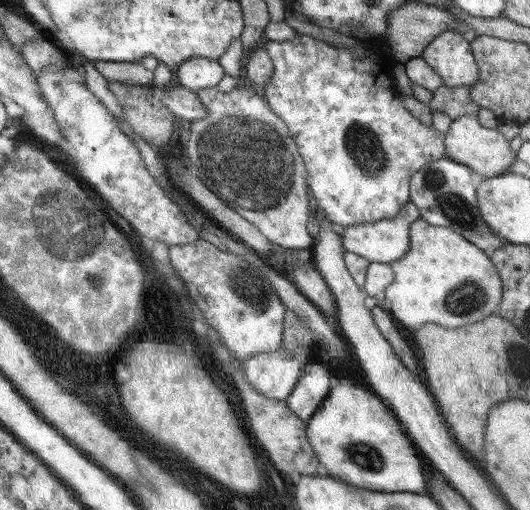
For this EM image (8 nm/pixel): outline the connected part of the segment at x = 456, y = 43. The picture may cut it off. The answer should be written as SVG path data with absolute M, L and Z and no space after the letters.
M465 32L441 33L423 49L420 57L441 76L444 86L467 87L479 82L480 67Z

